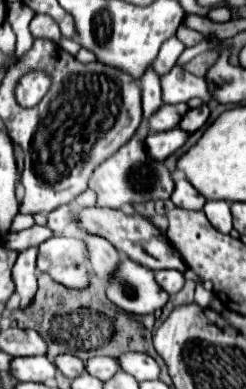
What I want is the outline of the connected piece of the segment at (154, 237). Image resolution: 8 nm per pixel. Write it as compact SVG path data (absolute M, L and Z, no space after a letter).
M82 208L78 210L78 224L82 230L88 230L90 234L100 234L102 238L108 238L116 250L134 262L140 262L142 266L148 266L150 270L166 270L174 268L180 272L186 272L186 262L178 254L178 250L168 242L162 230L158 230L148 218L138 214L124 214L122 210L112 208Z

